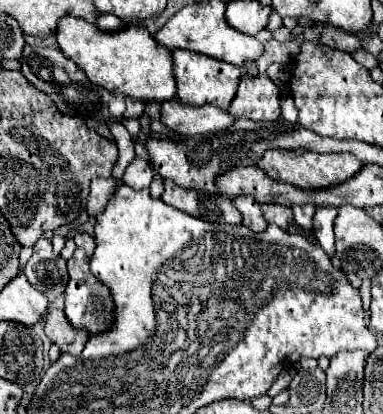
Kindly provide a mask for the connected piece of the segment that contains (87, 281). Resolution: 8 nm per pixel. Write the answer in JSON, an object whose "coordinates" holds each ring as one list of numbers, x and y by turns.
{"coordinates":[[77,233,75,237,77,249,75,255,67,261,67,269,69,269,69,283,65,289,65,317,67,321,75,327,75,329,83,329,89,335,97,335,97,333,105,333,113,327,115,321,115,305,113,305,113,297,109,293,109,289,105,285,101,285,101,281,89,271,89,261,93,255,93,237,87,233]]}

